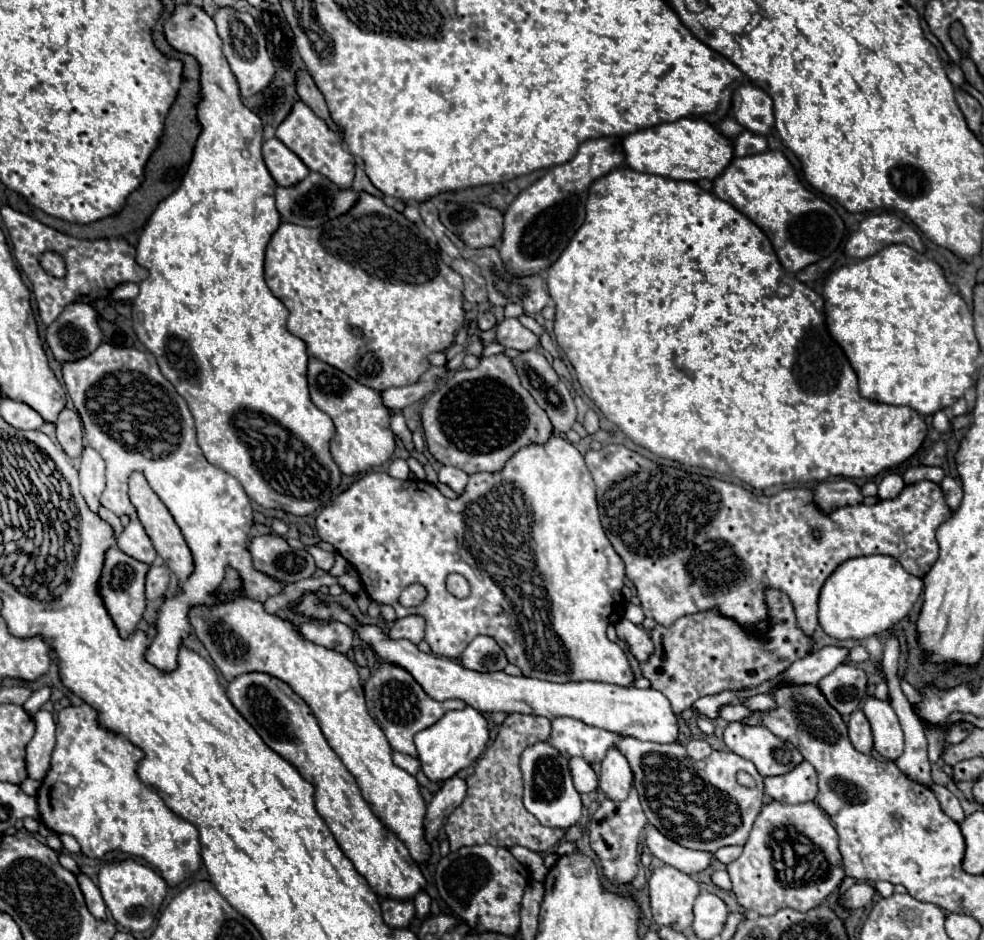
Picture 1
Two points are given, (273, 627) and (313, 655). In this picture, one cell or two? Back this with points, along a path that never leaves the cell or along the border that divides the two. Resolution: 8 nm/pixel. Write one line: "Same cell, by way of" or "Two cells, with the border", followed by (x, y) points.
Same cell, by way of (295, 639)

